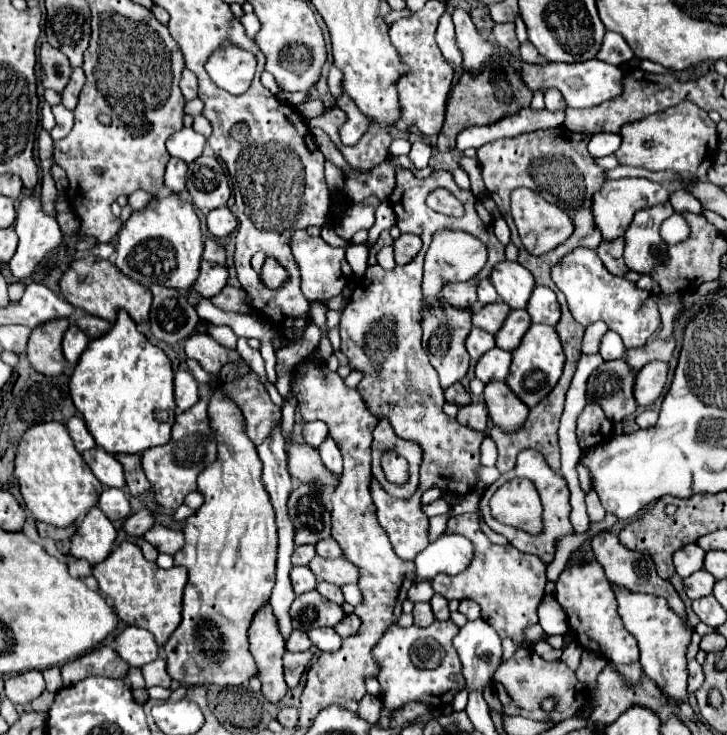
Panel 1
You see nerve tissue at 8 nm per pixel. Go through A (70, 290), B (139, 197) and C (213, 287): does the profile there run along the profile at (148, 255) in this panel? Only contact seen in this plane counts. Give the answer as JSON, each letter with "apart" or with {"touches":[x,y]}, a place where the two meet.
{"A":{"touches":[127,275]},"B":{"touches":[144,206]},"C":{"touches":[198,274]}}

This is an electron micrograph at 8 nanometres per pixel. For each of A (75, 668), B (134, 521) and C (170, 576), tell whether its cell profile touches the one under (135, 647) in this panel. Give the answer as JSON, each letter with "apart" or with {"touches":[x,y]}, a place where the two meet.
{"A":{"touches":[119,655]},"B":"apart","C":{"touches":[148,631]}}

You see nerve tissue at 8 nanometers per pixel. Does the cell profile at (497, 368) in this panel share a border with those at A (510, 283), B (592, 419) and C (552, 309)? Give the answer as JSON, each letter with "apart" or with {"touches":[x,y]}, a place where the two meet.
{"A":"apart","B":"apart","C":"apart"}

